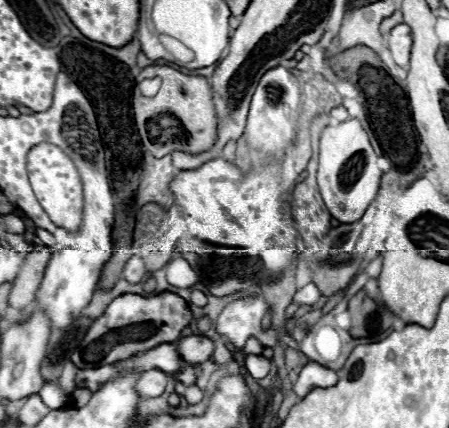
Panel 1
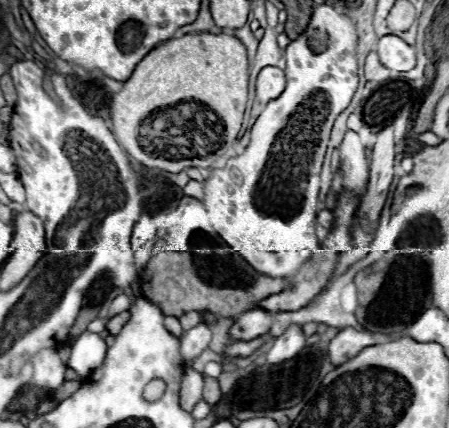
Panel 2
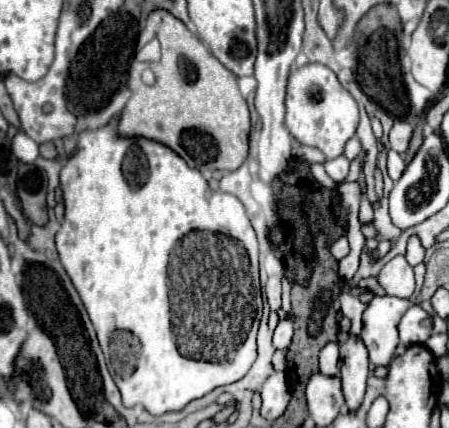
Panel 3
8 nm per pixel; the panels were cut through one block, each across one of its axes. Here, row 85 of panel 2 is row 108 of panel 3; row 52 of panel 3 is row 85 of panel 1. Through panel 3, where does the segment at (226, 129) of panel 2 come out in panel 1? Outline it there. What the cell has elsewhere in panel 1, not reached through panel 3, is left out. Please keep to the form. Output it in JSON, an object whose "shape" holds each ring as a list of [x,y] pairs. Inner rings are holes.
{"shape":[[[146,66],[136,77],[136,82],[144,78],[162,78],[162,88],[156,96],[146,98],[142,94],[132,96],[132,108],[137,132],[146,150],[156,158],[170,152],[202,154],[212,150],[218,138],[218,116],[212,102],[212,86],[204,76],[188,76],[170,66]],[[140,116],[140,118],[138,118]]]}

